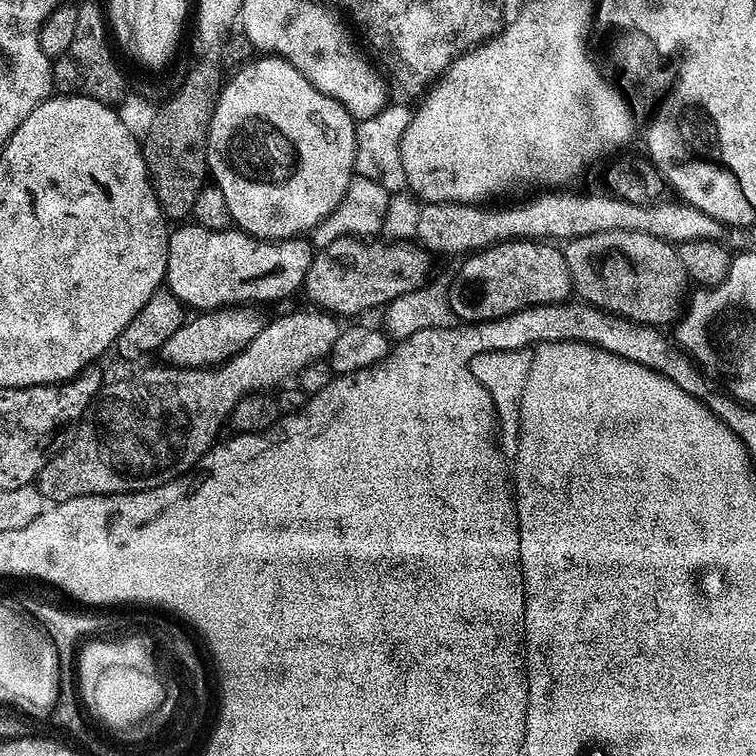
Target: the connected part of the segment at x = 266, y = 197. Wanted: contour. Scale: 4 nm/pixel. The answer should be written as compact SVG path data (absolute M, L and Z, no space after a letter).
M265 55L263 58L253 59L233 71L230 79L223 85L219 98L216 99L214 118L210 122L208 131L210 180L211 183L218 186L218 190L222 190L222 195L226 198L226 206L230 206L232 224L239 231L249 232L251 236L256 236L260 240L290 240L301 234L311 233L316 225L321 224L336 209L338 202L342 202L342 198L354 178L356 125L357 121L352 119L350 113L338 101L319 92L313 84L306 82L306 78L302 78L302 74L298 74L298 70L294 70L294 66L290 66L290 62L280 59L278 56Z

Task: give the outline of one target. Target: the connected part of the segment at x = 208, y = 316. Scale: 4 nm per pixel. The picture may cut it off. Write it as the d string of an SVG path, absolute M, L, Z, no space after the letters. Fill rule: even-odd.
M229 306L201 311L193 318L185 319L181 328L174 330L170 338L158 349L165 365L174 368L211 368L223 365L225 360L237 356L244 347L264 329L266 316L256 306Z

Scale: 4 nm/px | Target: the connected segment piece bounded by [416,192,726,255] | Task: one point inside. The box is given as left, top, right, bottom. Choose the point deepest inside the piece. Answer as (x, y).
(445, 228)

